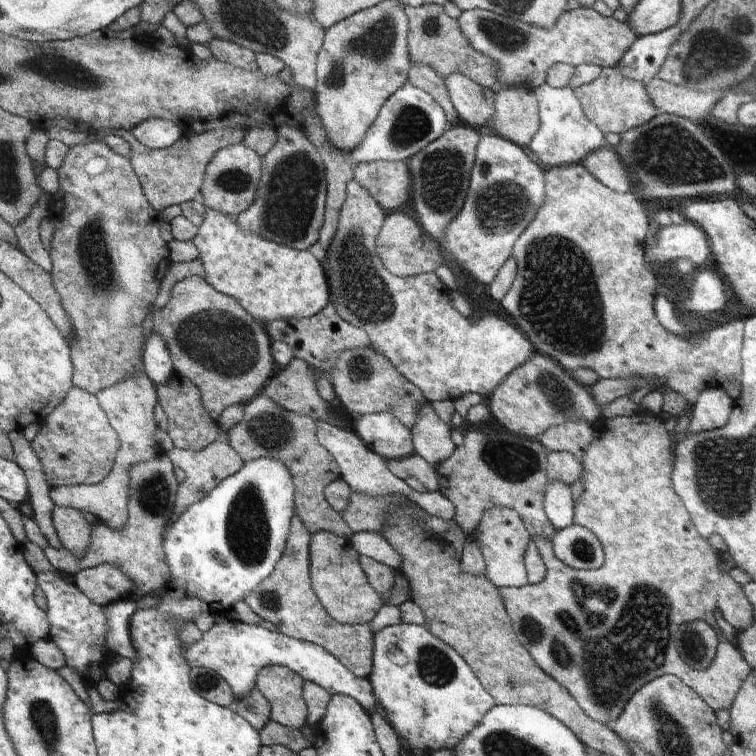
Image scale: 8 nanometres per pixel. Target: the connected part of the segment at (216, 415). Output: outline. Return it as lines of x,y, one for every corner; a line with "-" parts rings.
191,276
181,281
178,281
173,287
171,297
167,300
167,303
154,313
153,317
153,331
156,331
162,338
168,347
171,361
173,362
173,370
181,377
186,377
191,383
194,383
201,392
201,401
204,408
208,411
208,414
218,424
222,411
227,406
235,404
246,405
248,401
251,401
256,395
260,394
265,382
274,375
274,363
275,360
271,355
271,336
265,331
265,326
260,321
257,321
234,297
222,294
220,291
213,289
203,278
197,276

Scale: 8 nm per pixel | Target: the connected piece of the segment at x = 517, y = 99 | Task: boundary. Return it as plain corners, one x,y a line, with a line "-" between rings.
514,87
494,94
495,113
489,126
518,146
529,146
541,125
538,101
532,90

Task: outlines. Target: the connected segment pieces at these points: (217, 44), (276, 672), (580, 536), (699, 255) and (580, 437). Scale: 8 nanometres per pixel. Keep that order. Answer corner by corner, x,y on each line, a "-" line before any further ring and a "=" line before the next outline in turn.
213,37
208,43
208,48
210,48
212,56
219,61
228,62
229,65
239,69
251,71
258,69
255,52
238,43
=
271,664
258,672
256,687
270,703
270,720
288,728
299,729
313,746
316,730
306,725
309,712
302,696
304,681
300,674
288,666
=
578,521
557,531
552,544
556,558
570,568
589,571
604,564
605,554
599,538
=
686,219
685,224
663,226
654,248
645,247
645,256
646,262
654,266
689,258
699,267
711,256
710,239
698,224
=
569,420
564,424
551,426
538,438
549,451
571,452
583,466
584,451
594,438
593,425
587,420

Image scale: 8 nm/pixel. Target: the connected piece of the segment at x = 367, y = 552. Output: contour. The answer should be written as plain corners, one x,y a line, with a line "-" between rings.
374,531
352,533
348,539
359,555
373,558
394,570
398,570
401,556
380,533

